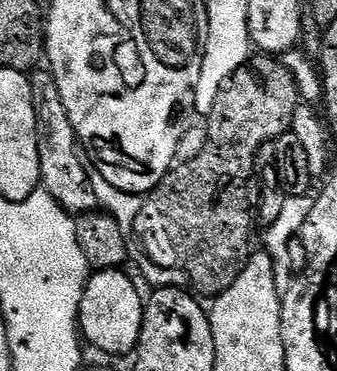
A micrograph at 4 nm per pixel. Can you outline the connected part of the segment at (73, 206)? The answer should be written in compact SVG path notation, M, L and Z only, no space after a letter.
M37 70L29 76L29 81L37 119L41 188L47 194L51 194L51 198L55 198L55 202L59 202L59 206L63 206L70 214L92 212L98 207L99 201L91 186L89 172L83 170L77 135L71 126L71 118L67 118L67 106L63 106L63 98L59 98L59 86L53 73L48 70Z

